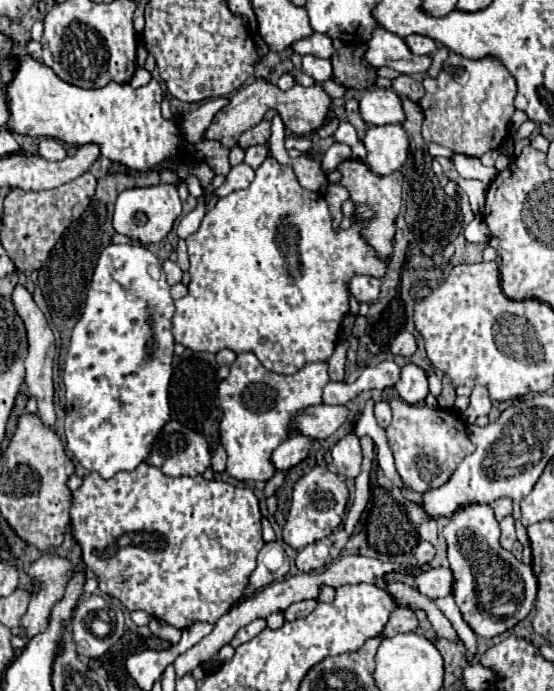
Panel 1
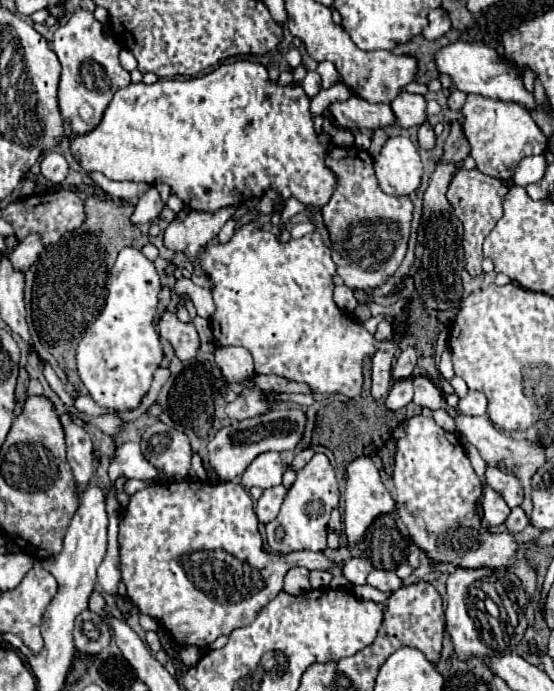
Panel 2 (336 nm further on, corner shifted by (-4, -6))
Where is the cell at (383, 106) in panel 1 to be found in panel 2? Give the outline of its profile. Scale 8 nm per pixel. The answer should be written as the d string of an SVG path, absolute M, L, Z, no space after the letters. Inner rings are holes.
M402 92L392 100L392 110L396 116L396 124L400 128L410 128L422 124L426 120L426 100L418 94Z

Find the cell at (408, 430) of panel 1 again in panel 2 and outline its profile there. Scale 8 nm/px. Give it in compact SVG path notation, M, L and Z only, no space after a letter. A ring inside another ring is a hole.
M414 416L404 424L404 436L396 442L394 486L398 518L432 560L450 562L462 568L500 568L516 554L518 544L512 534L486 534L480 526L476 502L482 496L482 482L456 438L442 430L432 418ZM466 528L470 532L456 532Z

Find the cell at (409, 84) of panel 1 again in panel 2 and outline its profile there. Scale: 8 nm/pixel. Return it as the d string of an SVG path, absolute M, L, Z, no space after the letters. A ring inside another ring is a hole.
M426 120L426 122L418 128L418 142L420 142L420 146L422 146L424 150L430 150L430 148L434 146L434 140L436 140L434 128L432 128L432 124Z

